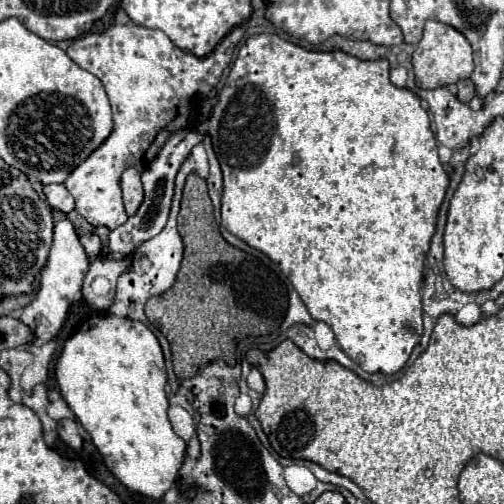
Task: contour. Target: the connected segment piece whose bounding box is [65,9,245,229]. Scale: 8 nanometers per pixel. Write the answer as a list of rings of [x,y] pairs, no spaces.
[[[119,9],[113,27],[102,33],[88,33],[71,43],[67,55],[81,69],[99,77],[107,91],[115,121],[115,129],[107,141],[65,181],[65,187],[75,197],[75,209],[93,227],[105,225],[115,229],[127,221],[119,185],[123,169],[133,165],[147,167],[173,131],[192,126],[199,120],[194,114],[193,102],[200,96],[205,97],[204,93],[219,83],[223,69],[231,63],[233,51],[243,35],[245,29],[235,27],[211,55],[195,57],[193,53],[175,47],[163,31],[133,25],[127,13]]]

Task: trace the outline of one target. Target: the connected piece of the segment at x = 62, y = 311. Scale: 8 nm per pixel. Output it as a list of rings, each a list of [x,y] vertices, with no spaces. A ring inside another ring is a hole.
[[[53,209],[51,211],[53,221],[55,221],[55,229],[53,229],[53,245],[51,245],[51,253],[47,259],[47,265],[41,273],[41,285],[39,291],[33,299],[33,303],[29,303],[27,307],[23,307],[23,315],[21,321],[31,327],[31,331],[35,333],[35,345],[41,345],[45,341],[49,341],[53,335],[59,333],[59,329],[65,323],[67,311],[71,307],[71,303],[75,301],[75,297],[79,297],[81,291],[81,283],[83,277],[89,271],[89,257],[75,233],[73,223],[67,219],[65,213]]]

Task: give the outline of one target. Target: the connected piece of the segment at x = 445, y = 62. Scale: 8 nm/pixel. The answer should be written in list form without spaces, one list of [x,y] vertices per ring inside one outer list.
[[[439,21],[425,23],[423,39],[417,43],[411,63],[413,63],[417,85],[421,89],[445,87],[445,85],[461,81],[461,79],[467,79],[473,73],[473,53],[471,53],[469,41],[451,25],[445,25]]]

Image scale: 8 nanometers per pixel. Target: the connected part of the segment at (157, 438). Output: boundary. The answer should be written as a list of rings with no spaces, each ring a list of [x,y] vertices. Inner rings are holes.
[[[107,313],[93,315],[71,339],[65,341],[65,347],[57,359],[57,383],[61,397],[91,435],[93,445],[103,455],[105,465],[127,489],[161,501],[169,489],[179,487],[179,469],[183,465],[187,445],[173,431],[167,419],[167,371],[161,345],[153,331],[149,331],[141,321],[131,321],[127,317],[121,319]]]

